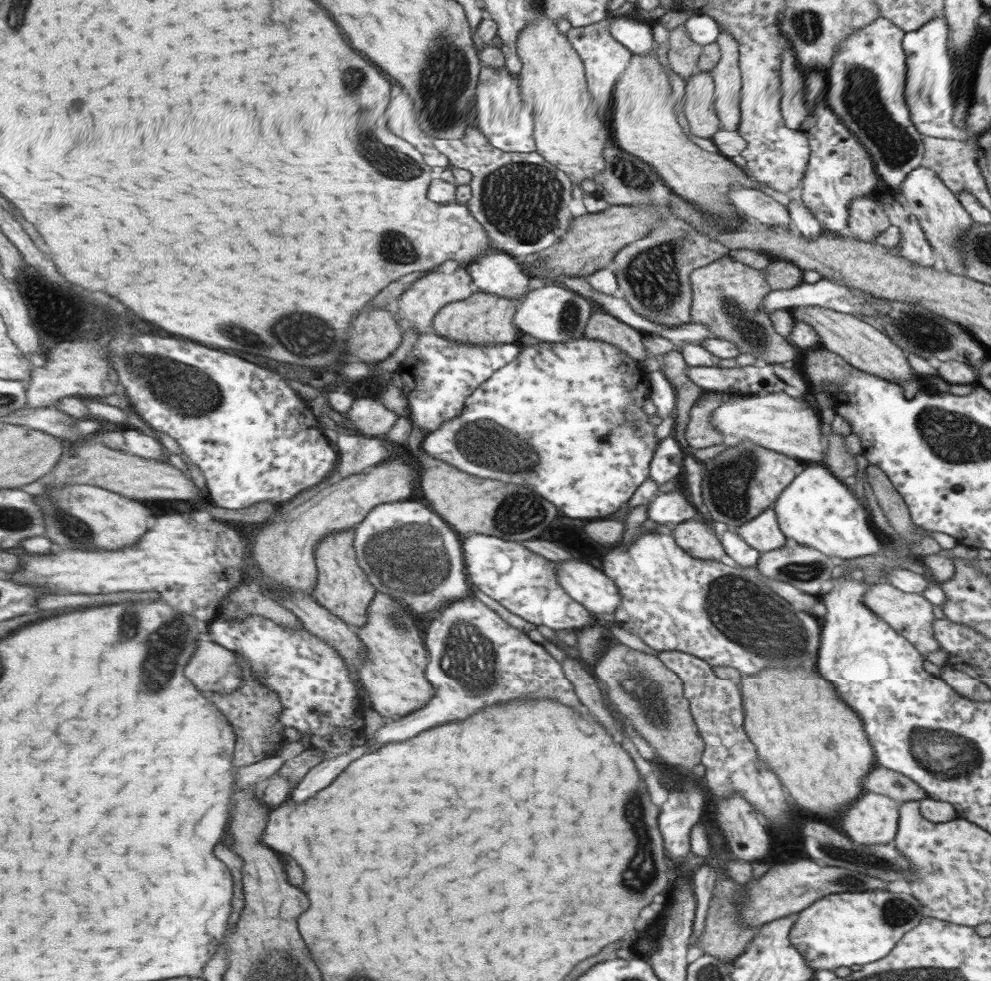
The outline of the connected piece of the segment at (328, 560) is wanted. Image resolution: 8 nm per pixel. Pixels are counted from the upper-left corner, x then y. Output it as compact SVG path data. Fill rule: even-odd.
M355 528L345 530L321 540L316 547L316 565L318 566L318 583L314 590L314 596L321 606L325 606L329 612L341 617L354 629L367 624L368 606L372 602L373 586L368 582L366 574L357 565L357 554L353 548L355 540Z

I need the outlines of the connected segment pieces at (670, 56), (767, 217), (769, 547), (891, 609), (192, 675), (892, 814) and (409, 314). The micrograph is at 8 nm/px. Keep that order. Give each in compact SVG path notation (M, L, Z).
M685 25L668 30L666 58L668 69L684 80L693 72L697 58L700 58L701 45L693 42Z
M733 185L729 193L733 206L747 219L773 228L791 227L787 207L764 194L759 189Z
M772 507L759 513L751 521L744 522L736 528L736 532L759 554L781 549L787 544L787 539L780 530L776 511Z
M879 582L870 585L864 593L863 602L877 618L884 619L897 634L904 635L906 639L920 652L923 659L929 652L939 650L937 639L933 636L931 603L921 593L907 593L897 590L889 582Z
M199 640L193 659L185 668L185 676L199 690L231 692L233 688L241 690L243 668L239 664L238 654L219 646L215 641Z
M863 792L841 818L847 838L863 846L894 841L899 828L899 802L885 795Z
M459 266L451 274L443 274L437 269L429 271L428 275L415 280L400 294L396 300L397 314L401 314L402 322L406 323L406 328L415 329L416 334L429 331L437 311L450 302L460 301L471 296L473 286L472 278L469 278L468 272L463 266Z

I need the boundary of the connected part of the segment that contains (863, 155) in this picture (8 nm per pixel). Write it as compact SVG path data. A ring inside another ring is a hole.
M823 101L818 102L803 119L798 130L808 138L810 160L801 180L801 202L809 208L811 216L821 228L833 234L844 233L847 228L847 206L853 198L867 196L877 182L874 163L864 146L851 134Z

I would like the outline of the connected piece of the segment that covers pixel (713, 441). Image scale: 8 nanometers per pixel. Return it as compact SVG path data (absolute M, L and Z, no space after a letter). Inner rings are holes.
M705 392L698 398L690 409L687 426L683 429L683 438L693 449L707 448L725 442L724 435L712 426L713 411L723 402L728 402L732 398L745 398L745 395Z

